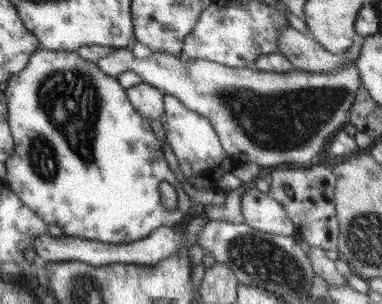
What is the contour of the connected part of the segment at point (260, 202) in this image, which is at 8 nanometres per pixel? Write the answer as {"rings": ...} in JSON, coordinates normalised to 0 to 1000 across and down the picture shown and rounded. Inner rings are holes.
{"rings":[[[660,605],[639,615],[631,694],[639,734],[670,757],[757,780],[775,770],[770,737],[743,678]]]}

